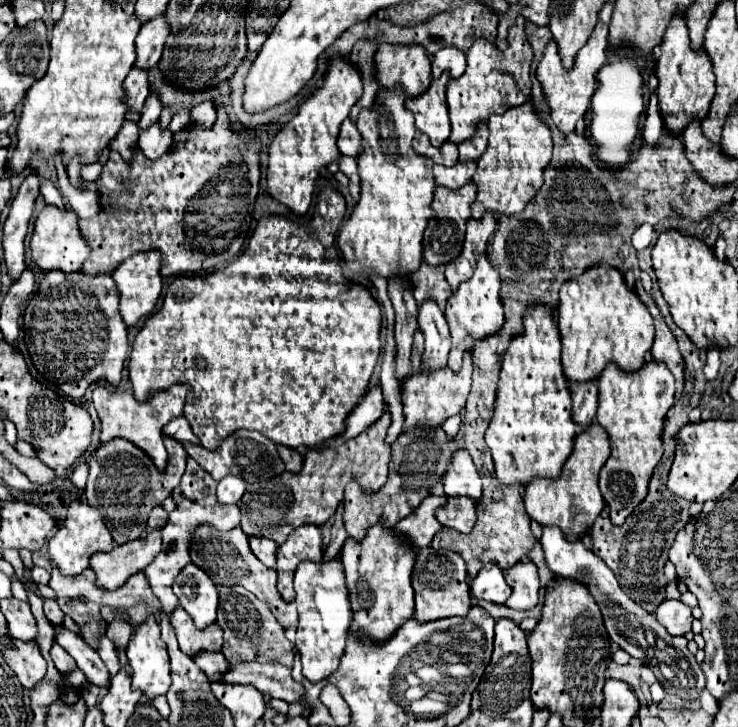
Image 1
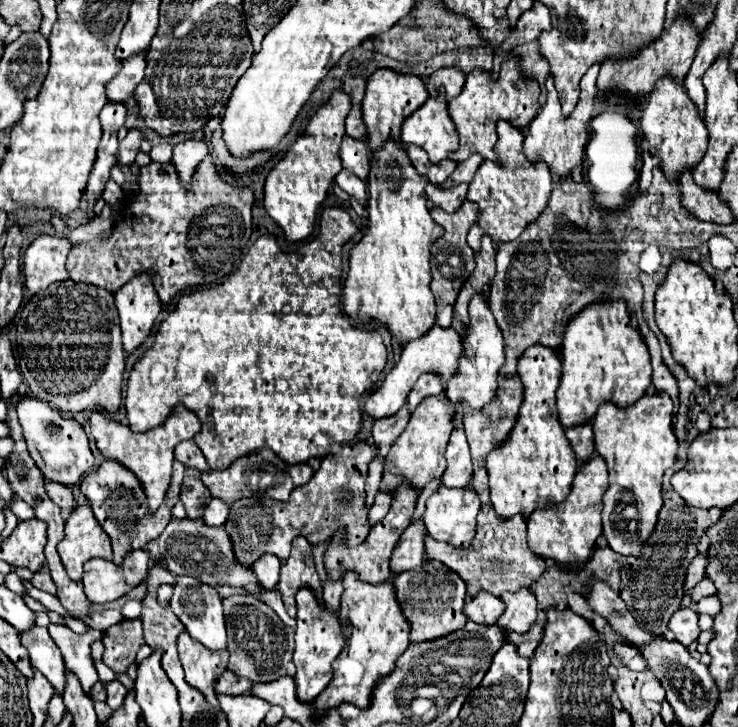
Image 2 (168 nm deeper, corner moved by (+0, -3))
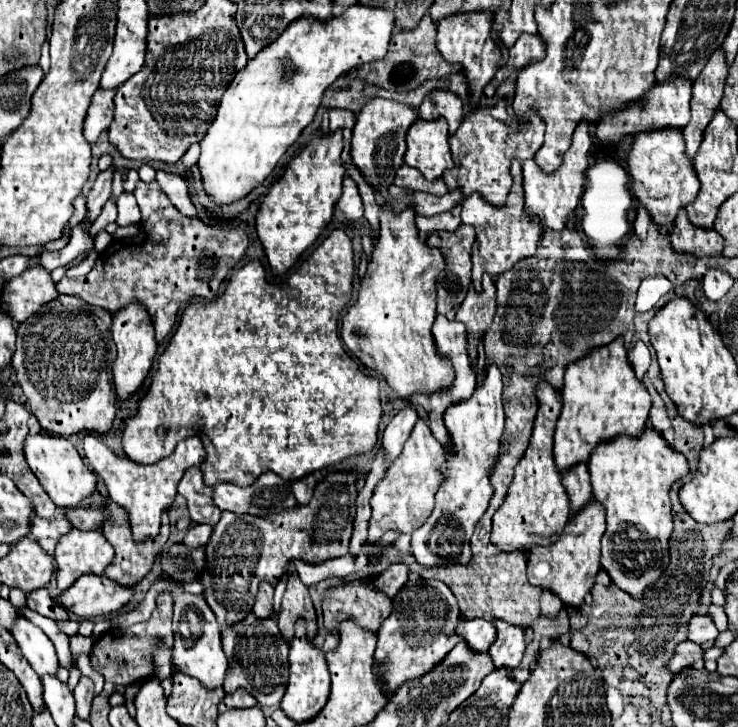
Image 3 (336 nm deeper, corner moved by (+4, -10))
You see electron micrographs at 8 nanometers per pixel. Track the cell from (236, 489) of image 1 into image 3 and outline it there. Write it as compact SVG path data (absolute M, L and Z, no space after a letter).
M191 525L181 543L185 547L203 547L203 545L207 545L211 531L213 531L211 525Z

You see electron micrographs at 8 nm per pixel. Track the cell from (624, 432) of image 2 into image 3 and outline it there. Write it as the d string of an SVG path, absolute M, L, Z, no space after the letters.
M645 429L641 439L617 437L603 443L593 451L587 467L593 499L601 503L607 513L601 567L621 591L633 599L643 599L645 589L667 571L669 537L673 531L669 491L677 479L689 473L689 463L671 449L655 429Z

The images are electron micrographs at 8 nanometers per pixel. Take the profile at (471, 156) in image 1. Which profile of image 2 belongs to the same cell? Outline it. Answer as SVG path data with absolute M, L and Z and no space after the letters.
M475 152L475 154L471 154L469 158L467 158L467 162L459 162L457 164L457 168L455 168L455 172L449 176L449 180L447 182L443 182L441 186L455 186L455 184L461 184L461 182L471 182L473 180L473 174L475 174L475 170L479 168L479 164L483 162L483 158Z

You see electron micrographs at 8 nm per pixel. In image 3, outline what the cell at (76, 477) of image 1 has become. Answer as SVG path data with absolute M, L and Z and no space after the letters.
M77 527L71 529L71 533L63 535L57 541L57 549L55 549L55 561L59 565L59 573L57 573L57 585L61 591L69 589L81 575L103 575L103 569L111 563L113 559L113 547L109 545L109 541L105 539L105 535L101 531L81 531Z

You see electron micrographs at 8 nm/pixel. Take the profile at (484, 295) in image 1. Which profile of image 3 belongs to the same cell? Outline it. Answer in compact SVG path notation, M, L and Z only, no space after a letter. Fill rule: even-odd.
M487 367L485 377L481 379L475 393L463 401L455 403L445 411L445 427L449 431L451 453L449 459L441 467L443 483L435 495L435 509L431 517L413 531L411 537L411 553L417 555L419 563L425 567L445 565L445 563L461 563L467 565L471 561L469 539L475 531L477 521L489 507L491 499L491 467L495 467L495 459L499 459L501 433L503 433L503 403L501 403L501 373L499 369ZM443 549L445 551L443 551ZM429 557L439 559L439 563L431 563Z

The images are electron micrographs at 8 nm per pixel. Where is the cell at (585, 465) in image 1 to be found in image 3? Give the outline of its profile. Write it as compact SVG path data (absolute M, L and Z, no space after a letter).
M589 501L579 513L569 517L563 533L559 535L557 543L551 547L533 547L529 553L527 565L527 579L533 587L547 589L555 593L565 607L581 607L585 595L595 585L595 577L601 569L599 553L601 553L601 537L605 531L605 511L603 505Z

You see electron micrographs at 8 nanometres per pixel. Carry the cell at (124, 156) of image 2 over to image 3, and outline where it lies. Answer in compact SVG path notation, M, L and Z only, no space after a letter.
M109 167L109 169L103 171L103 173L99 173L99 177L97 177L97 181L95 181L95 185L93 185L93 189L91 189L89 195L87 195L87 217L85 217L85 219L87 219L89 225L99 217L99 213L101 213L105 201L107 201L109 195L111 195L113 173L115 173L113 167Z

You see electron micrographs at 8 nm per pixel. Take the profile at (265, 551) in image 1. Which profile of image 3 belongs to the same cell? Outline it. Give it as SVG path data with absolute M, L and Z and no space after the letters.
M261 583L259 585L259 593L257 593L255 607L253 607L253 615L259 617L259 619L273 617L273 585L271 583Z

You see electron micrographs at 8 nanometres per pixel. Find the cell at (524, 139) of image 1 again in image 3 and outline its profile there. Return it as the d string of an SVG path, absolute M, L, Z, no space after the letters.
M515 161L511 165L513 173L513 187L507 197L505 207L493 207L479 199L481 195L469 195L463 203L461 221L465 225L475 227L477 258L483 263L483 273L489 273L491 277L501 275L503 271L509 271L515 263L529 259L535 255L537 243L541 239L541 229L537 223L533 223L527 213L523 211L523 175L521 175L521 161Z

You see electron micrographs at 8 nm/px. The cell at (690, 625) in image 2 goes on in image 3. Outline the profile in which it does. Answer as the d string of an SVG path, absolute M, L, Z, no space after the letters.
M697 615L689 623L689 641L695 641L699 645L705 645L707 641L715 641L719 635L719 629L715 627L713 619L707 615Z

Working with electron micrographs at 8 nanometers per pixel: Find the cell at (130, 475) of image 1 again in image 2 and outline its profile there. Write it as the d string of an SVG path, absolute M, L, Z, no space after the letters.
M105 460L97 470L89 472L83 482L81 482L81 492L91 504L91 510L97 518L97 522L103 526L103 530L109 534L111 544L113 544L113 562L121 564L125 554L135 550L135 548L145 548L145 544L153 538L157 538L163 528L171 520L171 508L179 502L179 490L181 490L181 480L183 480L185 468L175 460L173 464L173 478L167 488L163 506L157 508L157 512L147 510L147 496L143 492L143 486L139 484L139 478L129 470L123 468L123 464L115 460Z

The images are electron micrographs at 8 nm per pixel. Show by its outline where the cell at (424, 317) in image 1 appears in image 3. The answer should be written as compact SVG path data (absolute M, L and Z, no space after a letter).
M405 407L403 411L399 411L387 425L385 433L383 433L383 451L385 451L385 463L387 467L399 457L399 453L403 451L403 443L409 439L411 429L417 421L417 413L411 407Z

